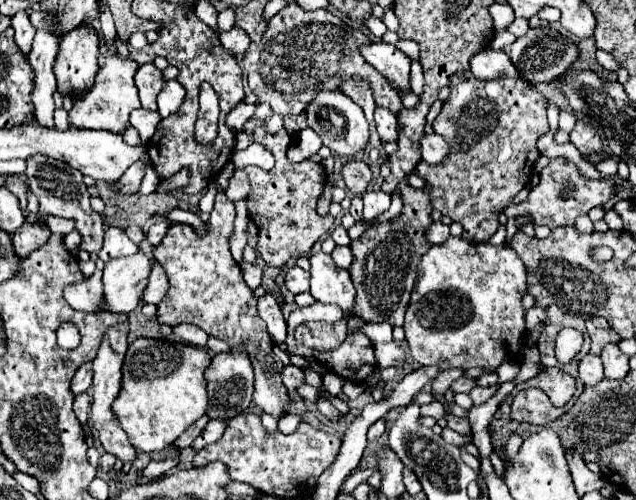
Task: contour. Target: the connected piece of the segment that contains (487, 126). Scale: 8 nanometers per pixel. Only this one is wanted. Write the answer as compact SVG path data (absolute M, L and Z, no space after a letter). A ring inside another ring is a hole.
M472 71L454 75L448 89L450 97L434 121L434 131L446 139L450 155L438 165L420 161L416 175L432 185L432 207L462 223L464 239L484 243L496 233L498 215L530 181L534 161L540 157L536 141L548 131L546 99L524 79L482 81ZM460 119L478 119L478 125L466 123L460 127Z

